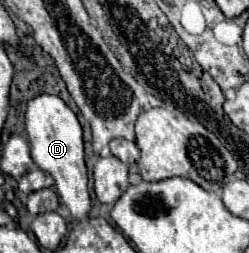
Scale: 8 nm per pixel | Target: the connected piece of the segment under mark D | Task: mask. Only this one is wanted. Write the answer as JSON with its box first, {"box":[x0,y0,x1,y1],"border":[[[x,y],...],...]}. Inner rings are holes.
{"box":[25,93,91,219],"border":[[[41,93],[27,103],[25,111],[25,131],[31,145],[33,161],[47,173],[53,175],[59,199],[69,207],[75,219],[81,219],[91,209],[89,187],[87,187],[87,167],[83,155],[83,129],[77,115],[67,107],[67,103],[49,93]]]}

